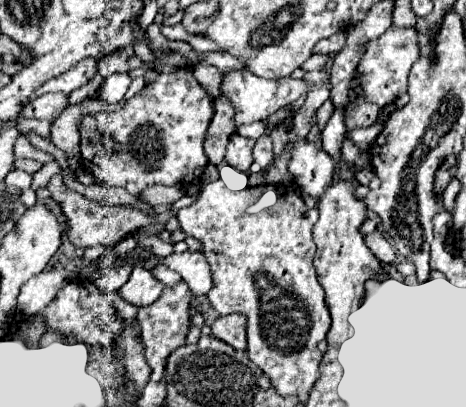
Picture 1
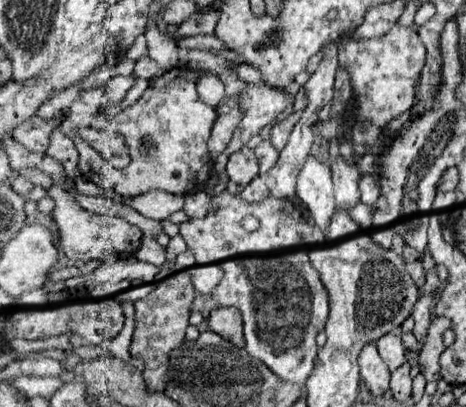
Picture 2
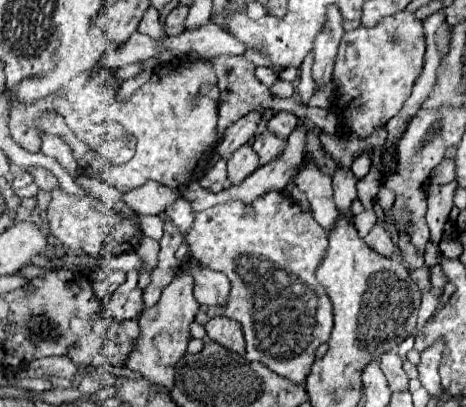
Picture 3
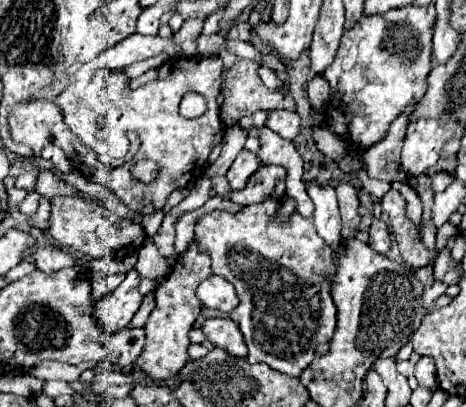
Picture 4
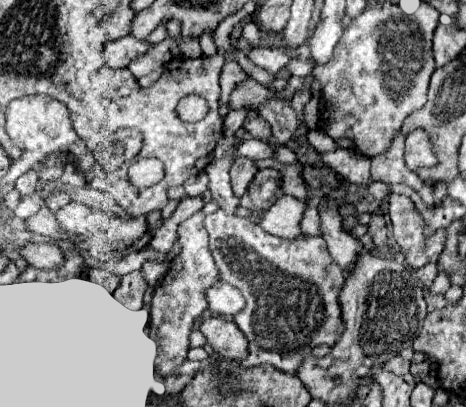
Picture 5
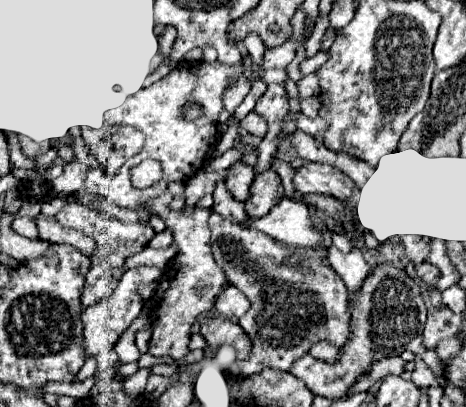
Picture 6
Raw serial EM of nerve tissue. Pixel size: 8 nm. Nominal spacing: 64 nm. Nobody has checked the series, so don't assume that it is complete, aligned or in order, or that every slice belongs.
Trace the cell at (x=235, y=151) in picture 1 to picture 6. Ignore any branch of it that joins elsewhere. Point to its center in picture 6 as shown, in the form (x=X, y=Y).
(x=241, y=176)

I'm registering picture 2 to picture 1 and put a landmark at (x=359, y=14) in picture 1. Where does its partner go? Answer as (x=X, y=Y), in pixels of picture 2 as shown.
(x=360, y=20)

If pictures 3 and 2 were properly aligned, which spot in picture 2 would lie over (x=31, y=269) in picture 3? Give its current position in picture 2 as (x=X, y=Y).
(x=34, y=284)

